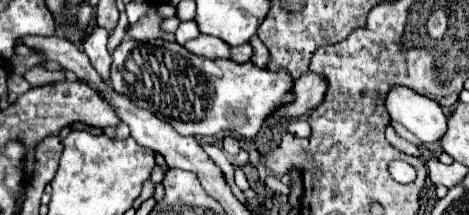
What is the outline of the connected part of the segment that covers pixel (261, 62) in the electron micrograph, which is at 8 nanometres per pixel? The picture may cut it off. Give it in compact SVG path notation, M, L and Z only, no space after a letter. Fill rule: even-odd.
M255 35L255 37L251 37L249 45L253 47L251 61L253 61L255 65L259 65L259 67L265 67L265 63L267 63L267 47L259 41L259 37L257 37L257 35Z

